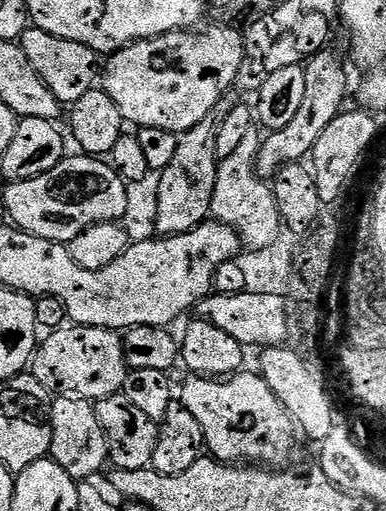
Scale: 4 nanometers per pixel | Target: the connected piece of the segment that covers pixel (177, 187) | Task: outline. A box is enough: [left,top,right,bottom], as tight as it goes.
[154,99,234,237]

